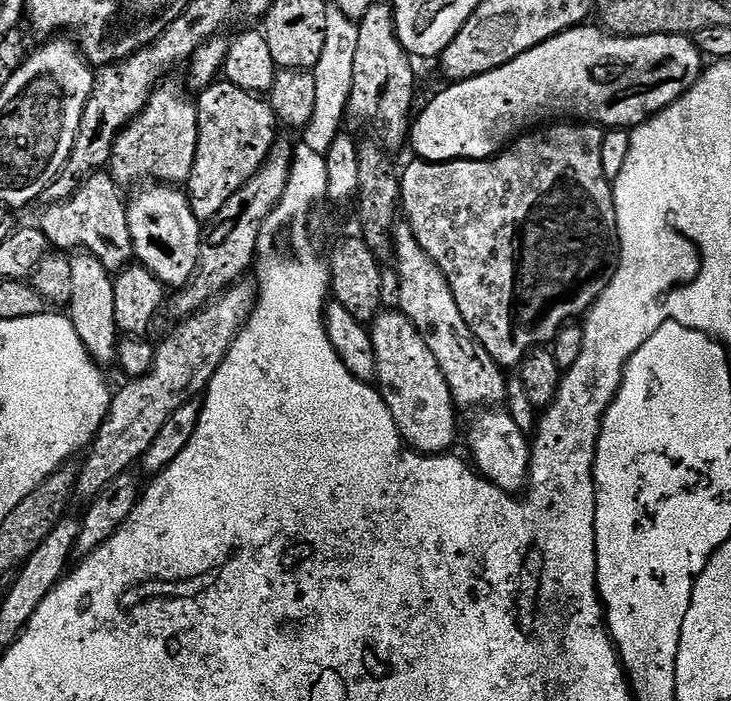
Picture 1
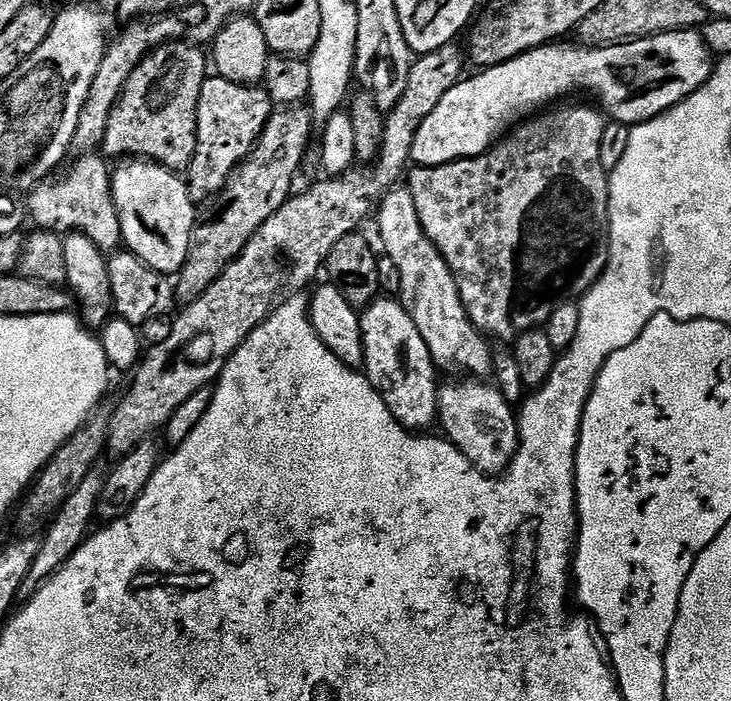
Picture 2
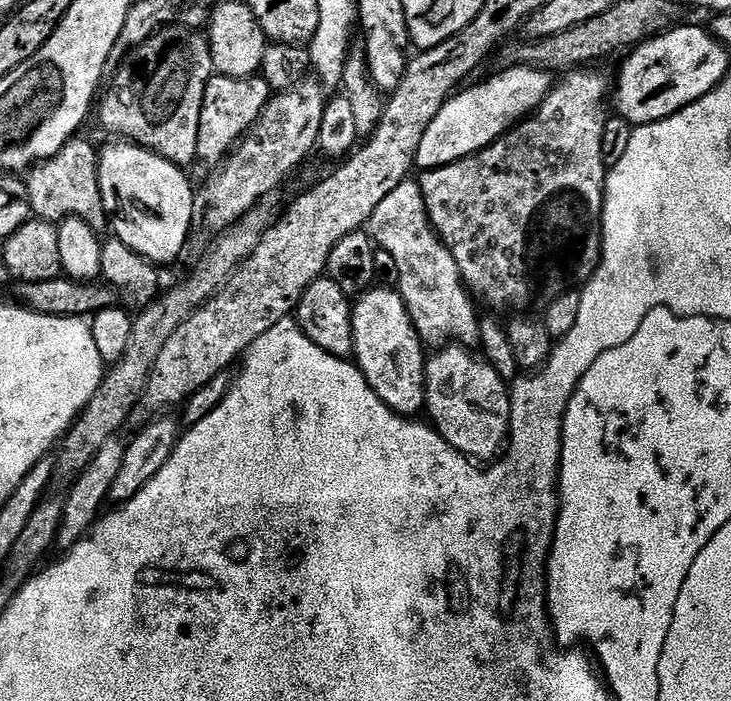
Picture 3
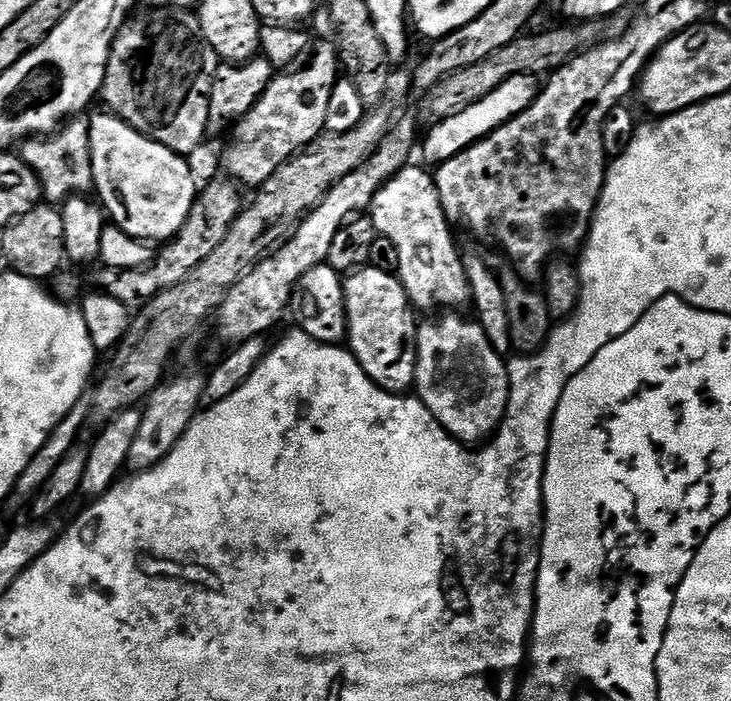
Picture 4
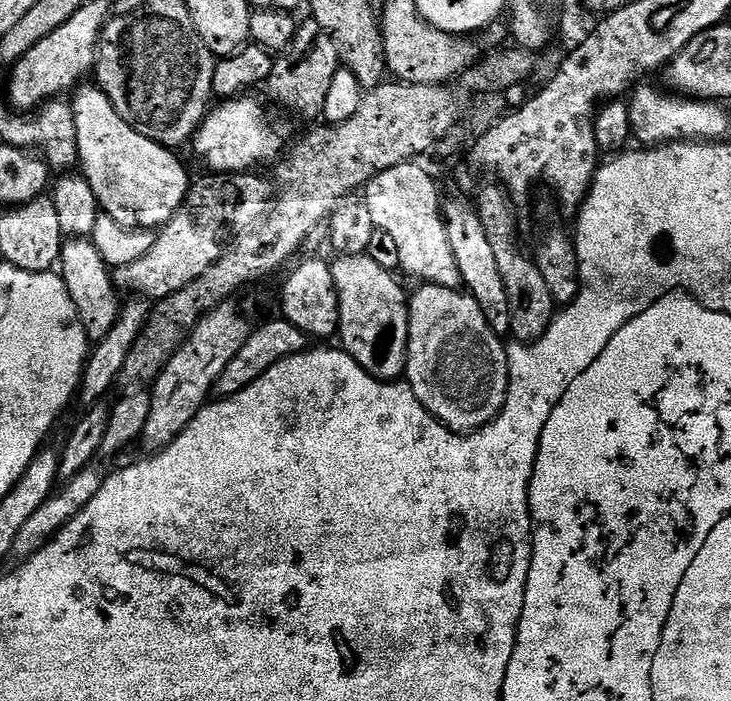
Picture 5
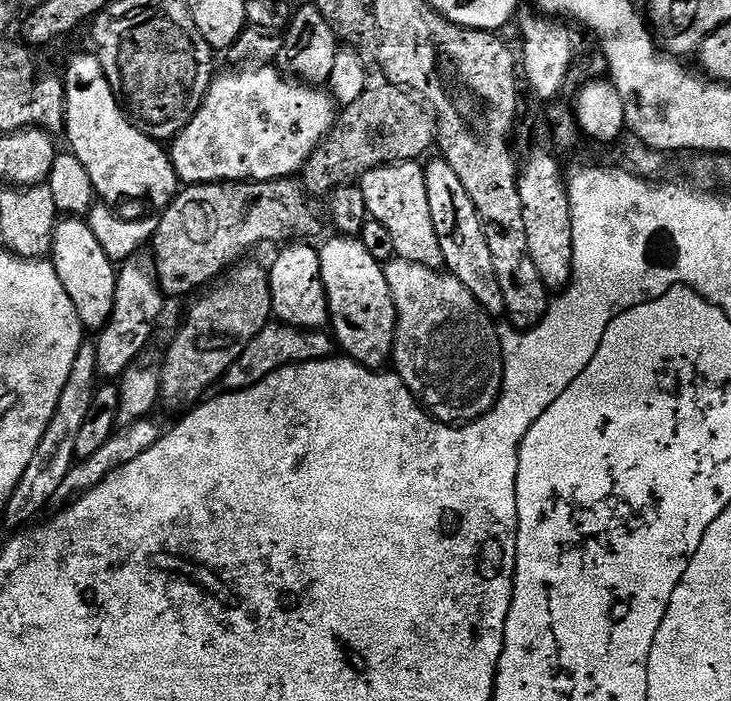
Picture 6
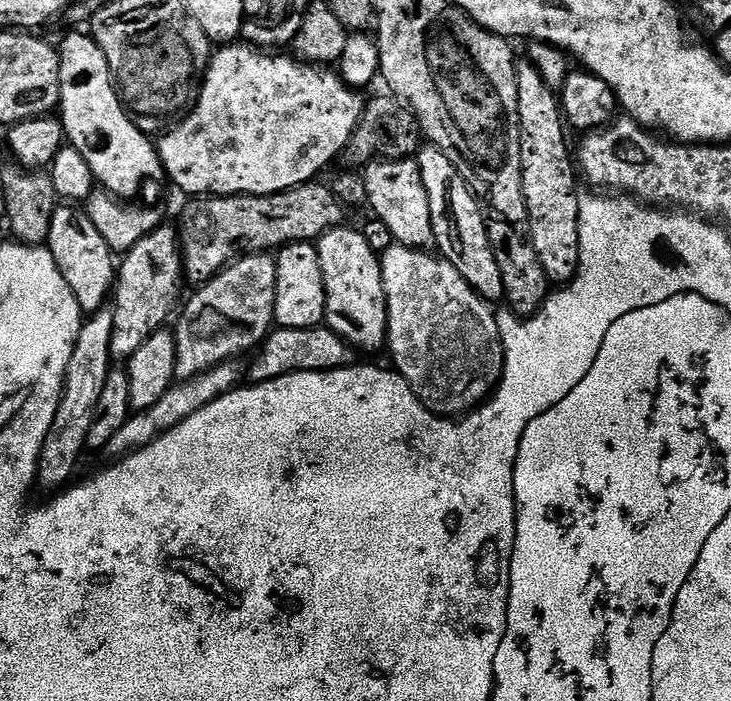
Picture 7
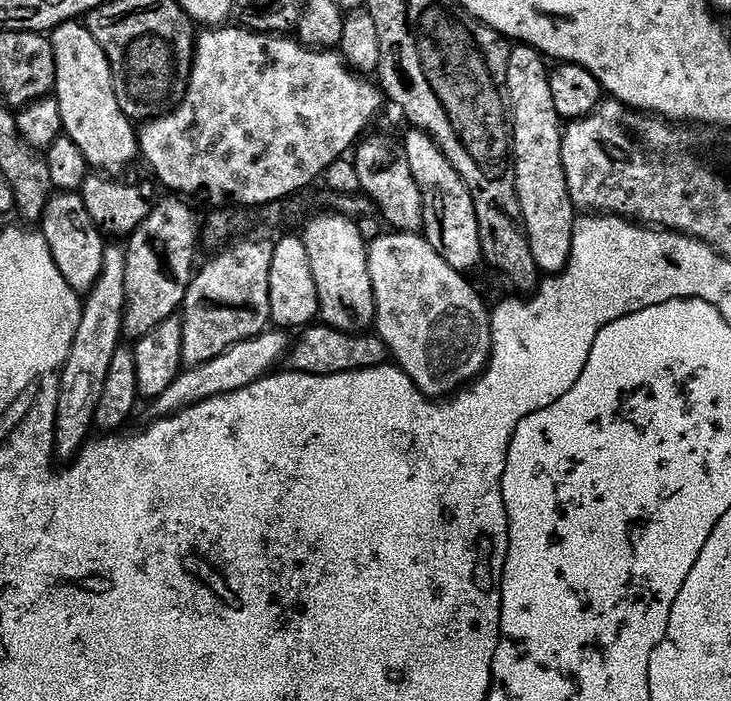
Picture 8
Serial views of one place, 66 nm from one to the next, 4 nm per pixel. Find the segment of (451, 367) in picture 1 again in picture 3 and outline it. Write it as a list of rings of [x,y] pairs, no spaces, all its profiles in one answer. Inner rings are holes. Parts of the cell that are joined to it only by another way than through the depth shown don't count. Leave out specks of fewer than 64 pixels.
[[[415,179],[403,180],[393,192],[382,198],[370,221],[370,235],[379,247],[385,248],[395,259],[398,291],[406,302],[406,310],[421,341],[428,346],[444,346],[449,342],[461,346],[479,345],[480,321],[474,297],[464,286],[454,254],[450,254],[432,227],[424,195]]]

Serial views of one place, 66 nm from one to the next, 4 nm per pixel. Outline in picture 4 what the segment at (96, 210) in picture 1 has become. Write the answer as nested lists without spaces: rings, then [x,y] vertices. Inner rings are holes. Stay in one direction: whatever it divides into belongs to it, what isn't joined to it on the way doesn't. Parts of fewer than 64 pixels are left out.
[[[83,115],[73,116],[55,132],[43,137],[25,140],[19,145],[21,160],[34,170],[44,191],[43,199],[49,205],[60,206],[69,196],[88,194],[94,188],[94,170],[90,154],[90,123]]]

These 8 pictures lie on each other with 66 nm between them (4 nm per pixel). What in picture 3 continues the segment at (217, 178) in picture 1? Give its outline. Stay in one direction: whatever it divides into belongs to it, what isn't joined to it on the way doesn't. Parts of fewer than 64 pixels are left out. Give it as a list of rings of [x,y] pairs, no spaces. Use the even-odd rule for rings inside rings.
[[[213,74],[206,86],[206,98],[202,98],[202,118],[198,122],[198,150],[197,157],[208,164],[219,165],[228,159],[228,153],[244,139],[244,133],[249,132],[258,122],[262,110],[272,99],[274,90],[264,81],[264,77],[257,74],[246,78],[230,78]]]

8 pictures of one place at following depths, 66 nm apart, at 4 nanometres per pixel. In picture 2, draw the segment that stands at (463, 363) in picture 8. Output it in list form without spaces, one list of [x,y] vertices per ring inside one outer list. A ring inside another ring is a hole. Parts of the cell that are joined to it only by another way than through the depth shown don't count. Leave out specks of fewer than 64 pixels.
[[[460,378],[457,384],[439,385],[438,424],[444,427],[443,435],[461,454],[474,465],[479,472],[485,474],[503,474],[510,465],[520,445],[520,426],[517,413],[506,402],[495,383],[485,382],[480,378]]]

